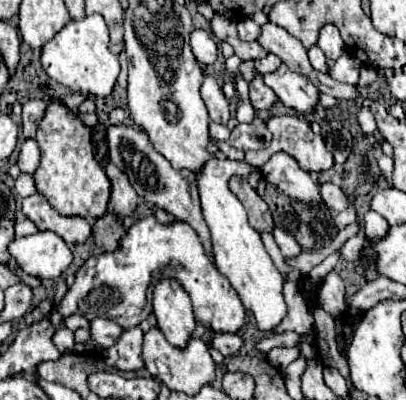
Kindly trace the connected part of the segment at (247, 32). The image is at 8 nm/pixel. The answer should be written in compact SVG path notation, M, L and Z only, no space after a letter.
M245 18L243 22L237 24L237 30L239 30L239 38L241 38L241 40L251 42L251 40L257 40L257 38L259 38L259 30L261 30L261 26L255 24L251 18Z

